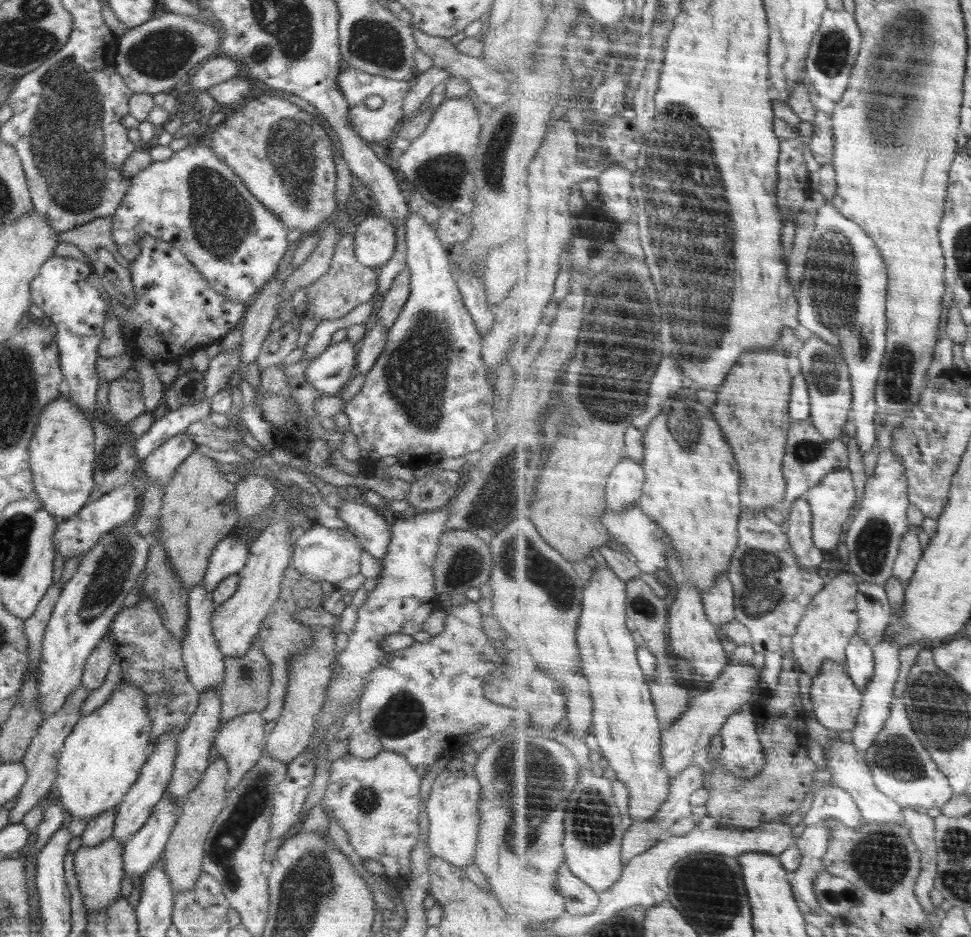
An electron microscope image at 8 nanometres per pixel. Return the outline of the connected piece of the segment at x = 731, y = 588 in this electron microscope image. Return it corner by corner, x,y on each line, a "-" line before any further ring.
729,575
722,576
717,580
716,586
703,594
705,607
710,620
722,632
722,628
737,618
737,602
735,584

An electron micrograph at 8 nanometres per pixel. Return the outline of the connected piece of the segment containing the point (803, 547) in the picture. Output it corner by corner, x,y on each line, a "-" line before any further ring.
806,496
793,504
788,530
789,539
797,556
797,561
811,570
824,562
825,550
817,547
813,533
813,510

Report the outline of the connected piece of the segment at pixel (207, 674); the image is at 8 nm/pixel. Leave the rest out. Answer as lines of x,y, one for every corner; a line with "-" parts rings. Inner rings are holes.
203,580
188,590
188,595
187,605
190,620
186,623
185,633
181,638
181,651
187,677
200,694
208,689
217,690
222,684
225,677
225,662
214,638
212,626
210,626
214,604
209,592
204,588

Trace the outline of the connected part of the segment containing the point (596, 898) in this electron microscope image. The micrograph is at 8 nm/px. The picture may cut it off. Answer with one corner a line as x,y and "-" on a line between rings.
570,865
562,866
562,894
570,898
568,902
568,912
586,916
596,912
601,905
601,894
590,884
584,882
582,878
576,876

